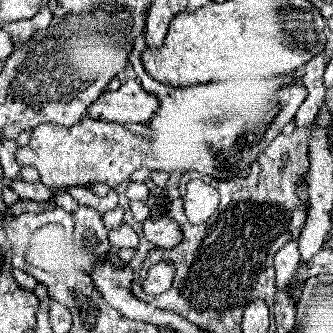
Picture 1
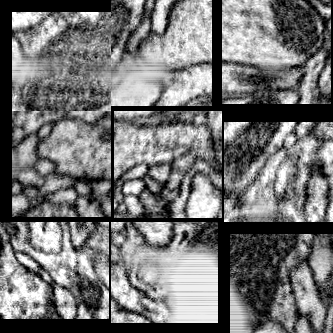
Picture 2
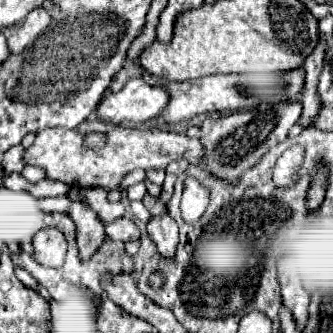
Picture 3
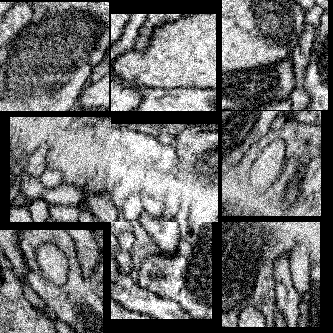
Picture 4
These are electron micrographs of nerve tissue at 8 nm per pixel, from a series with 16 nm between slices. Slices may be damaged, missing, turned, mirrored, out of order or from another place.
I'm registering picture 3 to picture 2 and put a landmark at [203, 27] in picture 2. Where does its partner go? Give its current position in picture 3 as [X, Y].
[213, 37]

